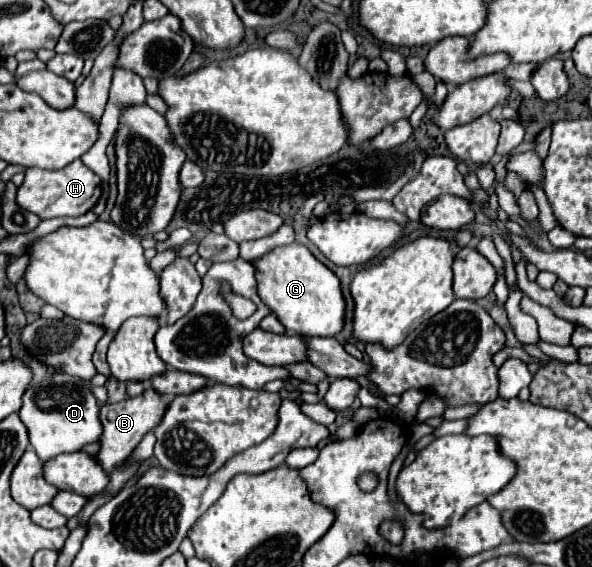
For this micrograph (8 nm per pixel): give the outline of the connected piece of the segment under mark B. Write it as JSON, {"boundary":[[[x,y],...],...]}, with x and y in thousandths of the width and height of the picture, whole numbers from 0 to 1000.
{"boundary":[[[248,683],[245,693],[235,700],[221,700],[221,704],[201,707],[201,711],[177,711],[167,728],[167,739],[174,746],[174,767],[167,771],[167,795],[160,799],[164,817],[181,834],[188,831],[188,824],[198,824],[201,817],[208,817],[208,810],[215,810],[215,802],[221,802],[221,795],[235,785],[238,771],[248,760],[255,760],[258,753],[265,753],[279,721],[282,721],[282,711],[255,683]]]}

